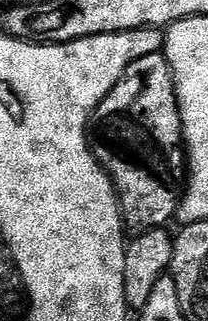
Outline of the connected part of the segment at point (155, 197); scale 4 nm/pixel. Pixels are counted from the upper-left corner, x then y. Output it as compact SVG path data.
M166 54L146 55L128 65L119 84L91 115L89 146L111 178L128 232L166 228L174 220L189 168L175 78Z

